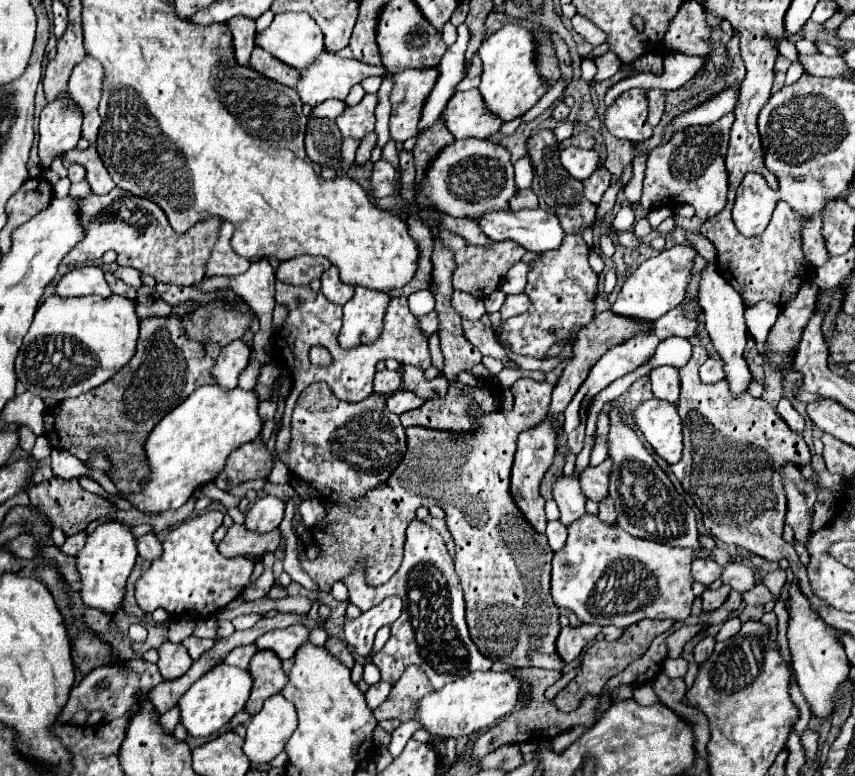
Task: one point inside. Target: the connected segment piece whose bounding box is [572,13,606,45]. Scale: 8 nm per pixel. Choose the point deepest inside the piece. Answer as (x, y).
(592, 34)

